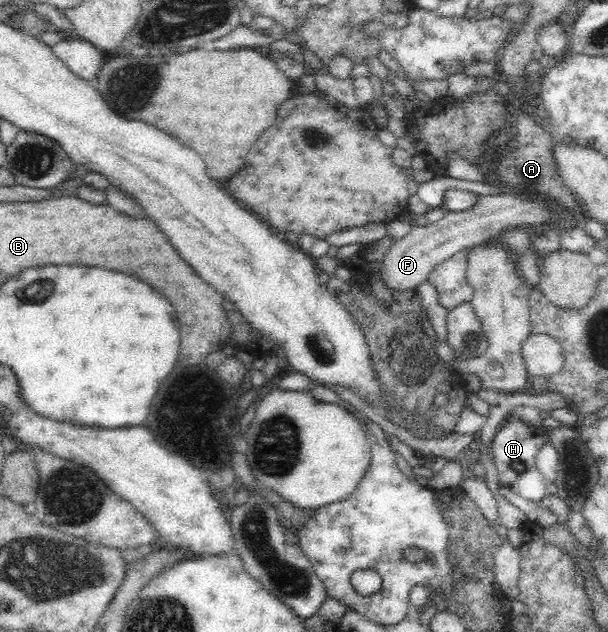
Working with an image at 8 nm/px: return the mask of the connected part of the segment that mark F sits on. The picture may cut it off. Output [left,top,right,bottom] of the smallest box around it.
[380,192,559,290]

